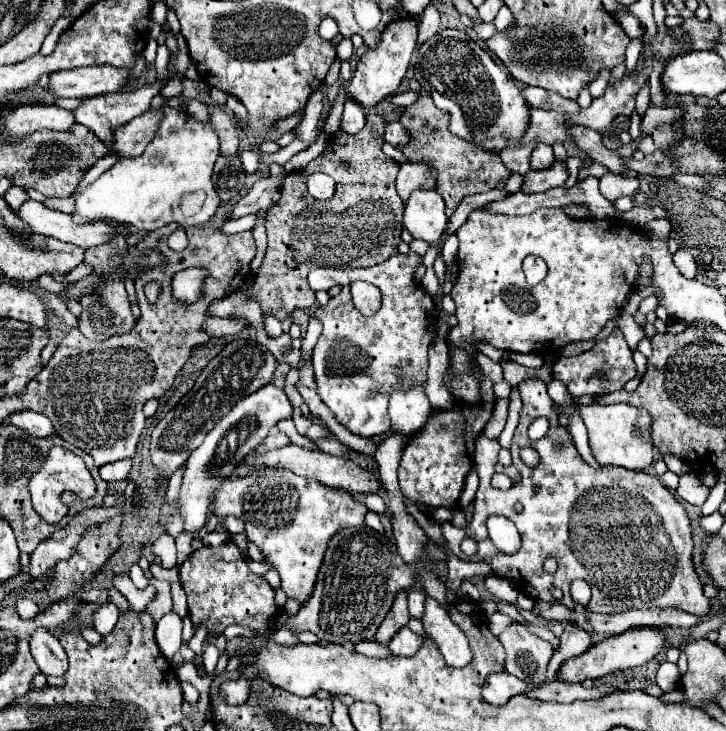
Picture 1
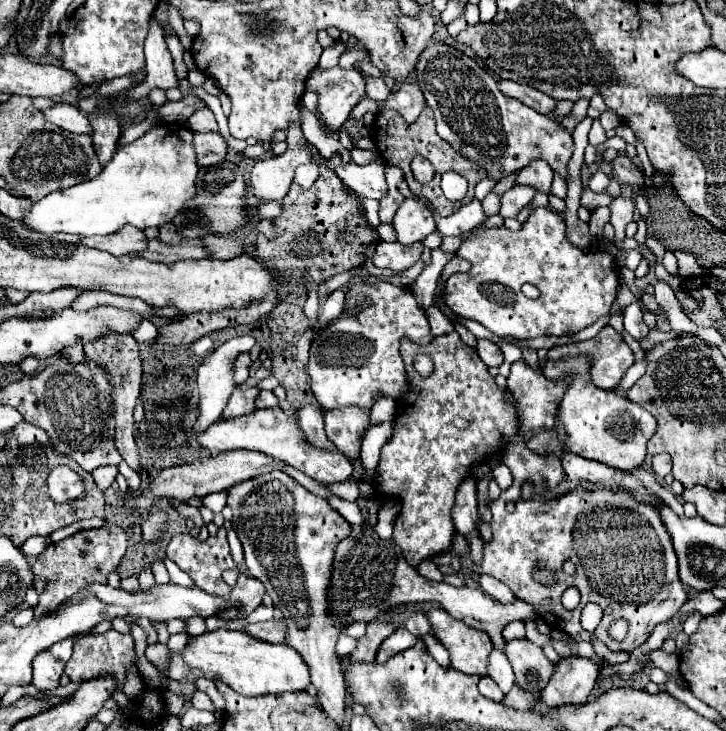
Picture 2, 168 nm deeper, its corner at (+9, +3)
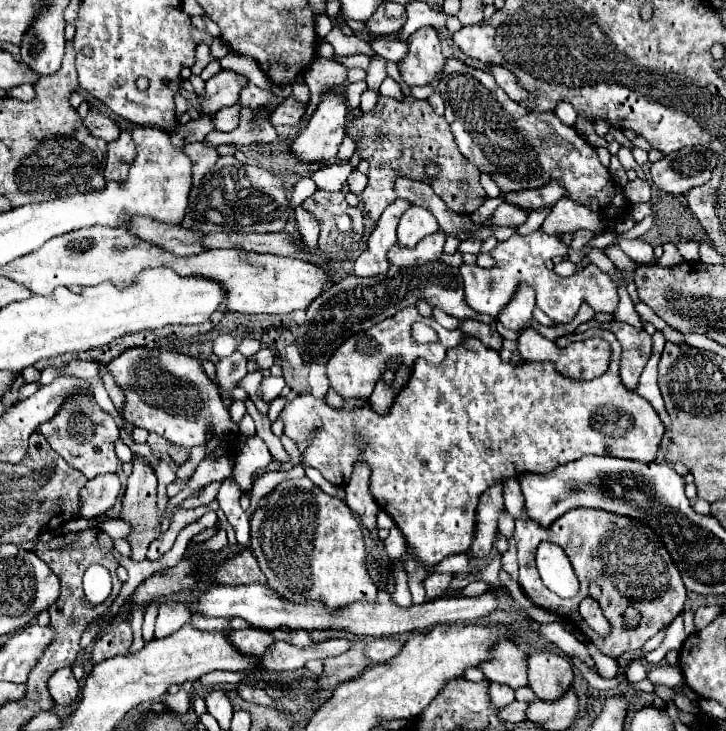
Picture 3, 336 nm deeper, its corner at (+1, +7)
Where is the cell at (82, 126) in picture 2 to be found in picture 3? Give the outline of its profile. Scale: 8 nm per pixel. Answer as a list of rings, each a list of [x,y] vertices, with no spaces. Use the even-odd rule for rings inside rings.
[[[90,110],[88,112],[88,116],[84,118],[84,124],[86,124],[86,128],[90,130],[92,136],[98,136],[98,138],[102,138],[106,142],[116,140],[118,134],[120,134],[118,124],[114,120],[110,120],[108,116],[96,112],[96,110]]]

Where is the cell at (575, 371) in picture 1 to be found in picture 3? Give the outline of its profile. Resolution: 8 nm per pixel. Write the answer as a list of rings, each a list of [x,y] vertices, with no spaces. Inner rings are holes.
[[[594,319],[582,323],[577,327],[575,333],[583,333],[591,327],[601,327],[614,332],[618,342],[622,344],[622,360],[620,360],[620,380],[628,390],[636,390],[638,378],[642,368],[646,366],[650,354],[652,354],[652,338],[644,330],[636,330],[630,324],[624,322],[610,322],[610,324],[599,324]]]

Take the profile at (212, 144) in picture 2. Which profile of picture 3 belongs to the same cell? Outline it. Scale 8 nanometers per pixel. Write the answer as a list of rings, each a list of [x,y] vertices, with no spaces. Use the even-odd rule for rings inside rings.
[[[194,142],[194,144],[186,144],[184,146],[186,154],[194,160],[194,168],[192,168],[192,176],[194,176],[194,186],[198,186],[198,182],[202,180],[202,176],[214,168],[216,160],[218,160],[218,152],[214,146],[208,146],[206,142]]]

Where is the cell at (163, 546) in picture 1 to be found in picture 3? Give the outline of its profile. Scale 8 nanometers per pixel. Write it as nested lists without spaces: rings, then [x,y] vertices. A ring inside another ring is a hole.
[[[162,602],[160,612],[156,618],[156,632],[154,638],[164,638],[172,632],[176,632],[180,626],[190,622],[190,610],[182,602]]]

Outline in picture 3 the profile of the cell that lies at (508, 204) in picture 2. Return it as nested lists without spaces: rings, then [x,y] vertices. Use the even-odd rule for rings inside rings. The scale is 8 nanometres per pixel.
[[[502,202],[496,212],[492,214],[492,224],[494,226],[520,226],[528,218],[528,212],[524,208],[518,208],[510,202]]]

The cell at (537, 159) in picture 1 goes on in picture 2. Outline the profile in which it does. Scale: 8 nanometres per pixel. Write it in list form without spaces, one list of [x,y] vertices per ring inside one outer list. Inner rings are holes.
[[[534,160],[530,166],[526,166],[524,170],[518,172],[516,184],[526,184],[526,186],[536,188],[538,192],[544,192],[544,194],[550,196],[552,194],[550,192],[552,178],[554,178],[552,168],[544,160]]]

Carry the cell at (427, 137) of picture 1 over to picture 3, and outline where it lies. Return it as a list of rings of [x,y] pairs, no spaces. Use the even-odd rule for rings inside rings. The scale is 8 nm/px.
[[[406,96],[404,100],[396,98],[378,98],[376,108],[370,114],[362,114],[352,126],[348,126],[348,134],[352,140],[362,140],[362,158],[370,162],[368,170],[368,186],[360,194],[360,200],[364,202],[364,210],[368,216],[378,222],[384,208],[394,202],[394,180],[398,178],[396,170],[402,170],[402,176],[410,180],[422,180],[432,186],[432,190],[444,200],[444,204],[458,212],[458,214],[472,214],[482,206],[486,200],[486,192],[480,186],[480,170],[476,164],[470,164],[466,156],[458,152],[456,140],[444,120],[444,116],[438,116],[432,106],[426,100],[416,100],[412,96]],[[432,160],[440,166],[440,176],[436,180],[430,180],[424,172],[424,162]],[[458,180],[468,180],[470,188],[468,192],[458,190]]]

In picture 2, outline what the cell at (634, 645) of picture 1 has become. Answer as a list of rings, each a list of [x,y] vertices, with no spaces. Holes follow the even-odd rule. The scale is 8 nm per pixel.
[[[582,656],[560,660],[552,680],[540,692],[540,702],[550,710],[564,704],[584,704],[598,678],[598,672],[598,664]]]

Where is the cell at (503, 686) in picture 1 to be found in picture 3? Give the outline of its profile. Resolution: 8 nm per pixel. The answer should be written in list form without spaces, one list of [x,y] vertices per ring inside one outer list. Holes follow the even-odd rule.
[[[490,684],[490,698],[498,708],[504,708],[514,700],[514,690],[506,684]]]

